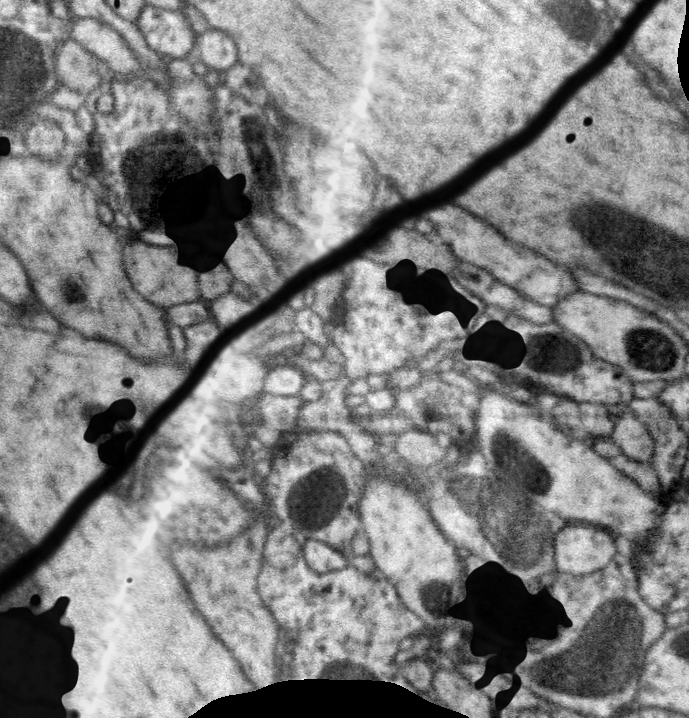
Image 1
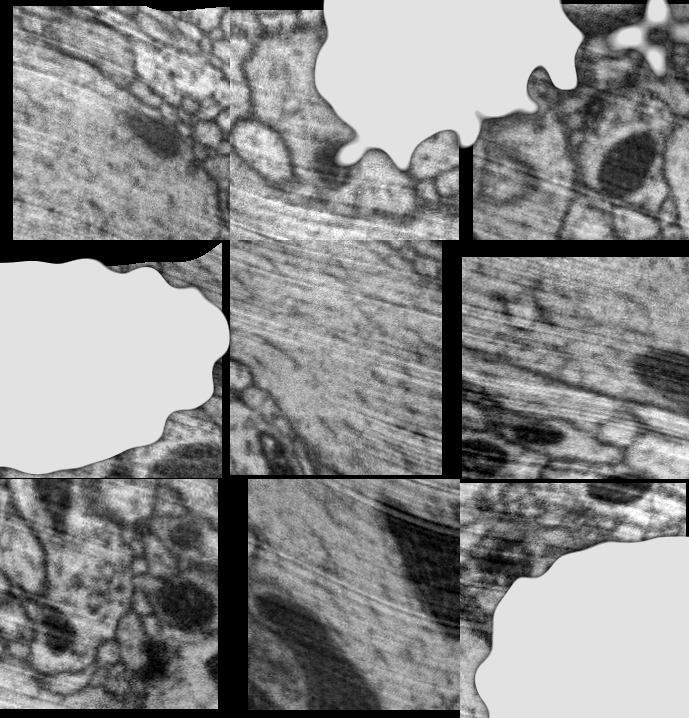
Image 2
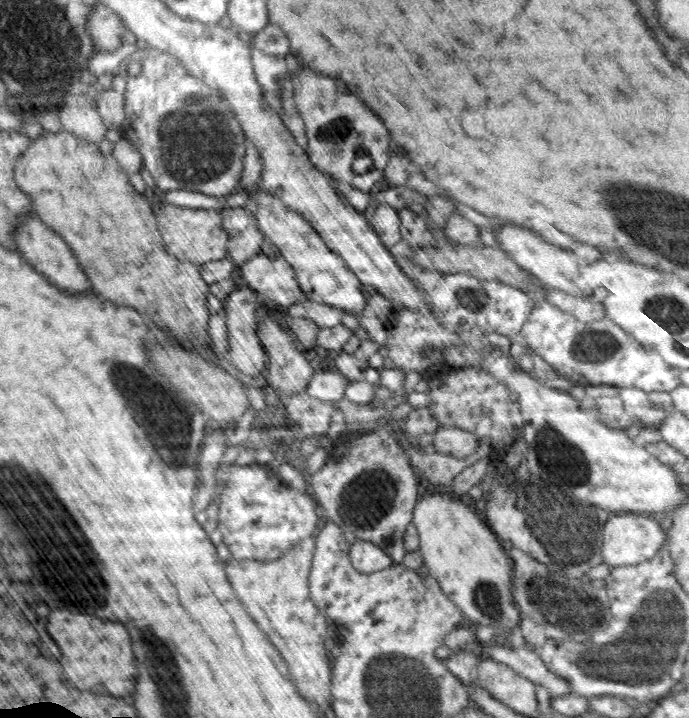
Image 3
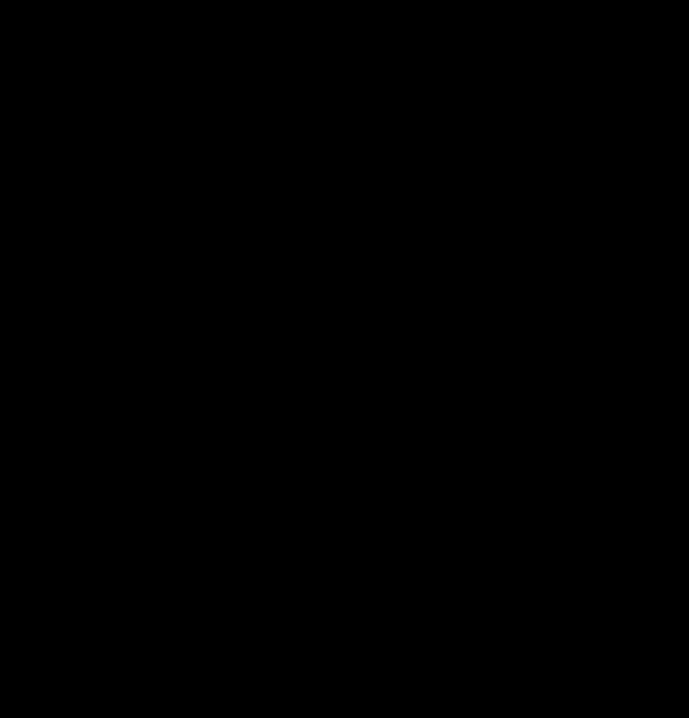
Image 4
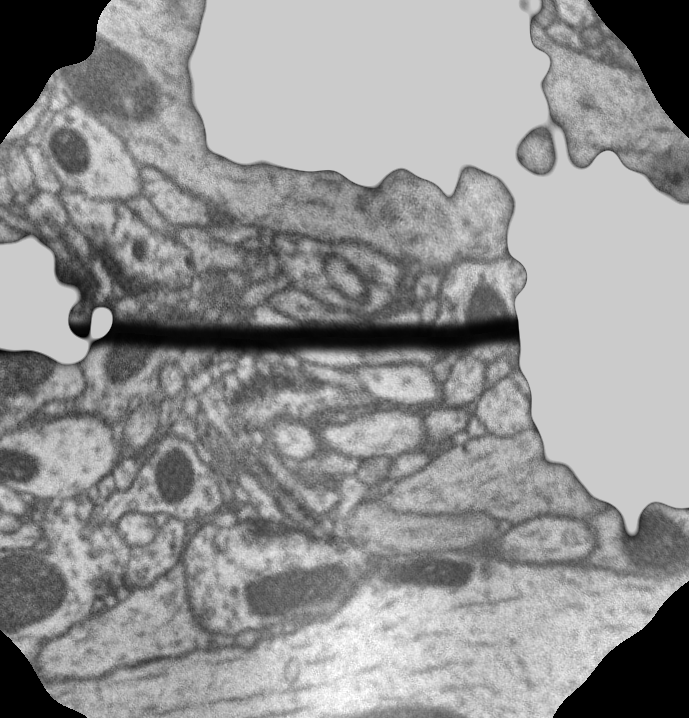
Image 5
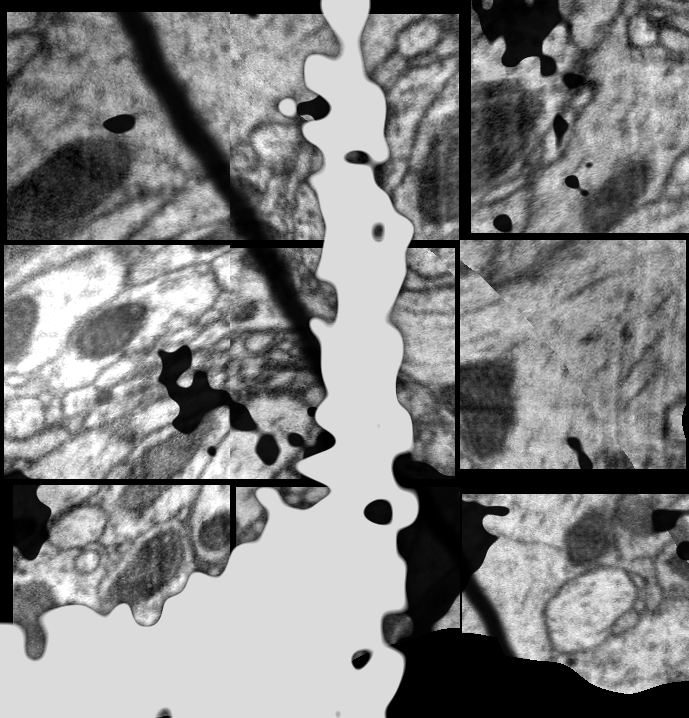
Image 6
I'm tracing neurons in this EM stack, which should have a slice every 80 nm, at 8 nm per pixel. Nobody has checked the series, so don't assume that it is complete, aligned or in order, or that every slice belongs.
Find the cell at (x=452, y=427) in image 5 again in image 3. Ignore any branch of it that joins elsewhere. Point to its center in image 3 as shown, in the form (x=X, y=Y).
(x=246, y=352)

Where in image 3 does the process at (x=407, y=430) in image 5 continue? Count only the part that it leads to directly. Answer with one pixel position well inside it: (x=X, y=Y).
(x=289, y=373)

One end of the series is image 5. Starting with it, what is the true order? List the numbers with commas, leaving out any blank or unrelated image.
5, 3, 1, 2, 6

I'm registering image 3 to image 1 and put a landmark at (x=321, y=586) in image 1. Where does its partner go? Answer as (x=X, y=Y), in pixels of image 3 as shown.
(x=369, y=580)

